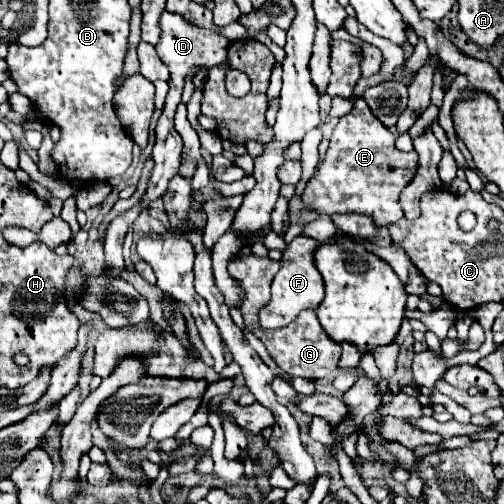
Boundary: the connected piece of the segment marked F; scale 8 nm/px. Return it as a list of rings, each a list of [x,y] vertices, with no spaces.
[[[298,235],[292,243],[288,243],[288,247],[282,255],[282,267],[272,281],[272,299],[260,311],[260,325],[264,329],[286,327],[290,321],[296,319],[296,315],[300,311],[316,309],[322,303],[324,281],[322,281],[322,275],[318,273],[318,269],[314,265],[314,253],[316,253],[318,245],[320,245],[318,241],[314,241],[310,237],[304,237],[304,235]]]

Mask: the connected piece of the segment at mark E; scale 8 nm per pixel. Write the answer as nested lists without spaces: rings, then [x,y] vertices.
[[[356,97],[352,111],[340,117],[334,127],[326,159],[316,169],[316,177],[308,181],[302,201],[320,215],[360,213],[372,217],[378,227],[388,227],[402,219],[398,195],[416,175],[416,167],[416,151],[398,151],[394,147],[394,133],[372,115],[362,97]]]

